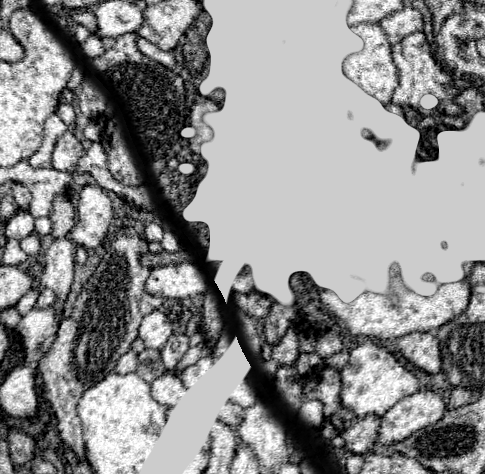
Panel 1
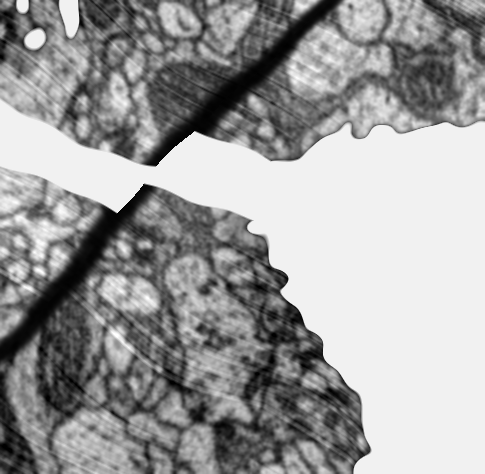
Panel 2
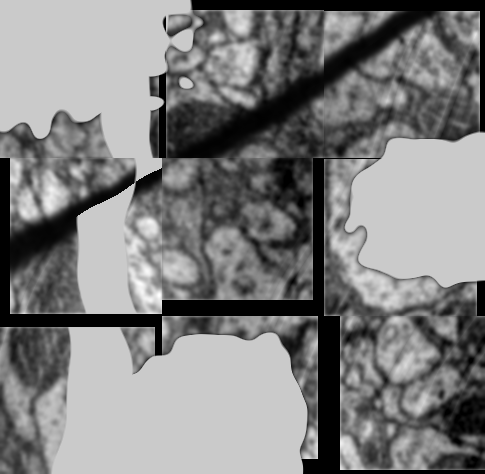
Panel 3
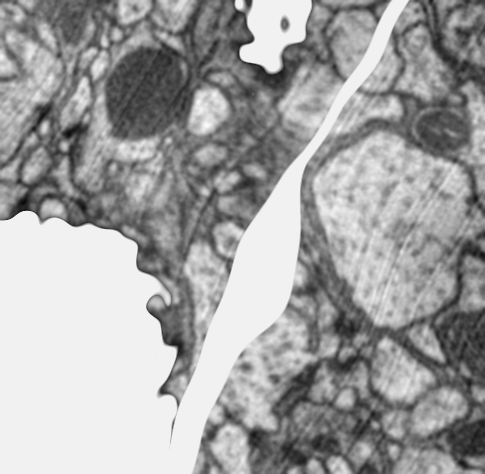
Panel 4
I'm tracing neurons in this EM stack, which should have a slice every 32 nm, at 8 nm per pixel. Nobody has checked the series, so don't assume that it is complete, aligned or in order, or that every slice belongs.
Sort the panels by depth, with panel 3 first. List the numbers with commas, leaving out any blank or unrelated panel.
3, 4, 1, 2

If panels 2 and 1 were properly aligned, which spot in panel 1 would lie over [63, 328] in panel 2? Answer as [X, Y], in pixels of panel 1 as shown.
[100, 321]

